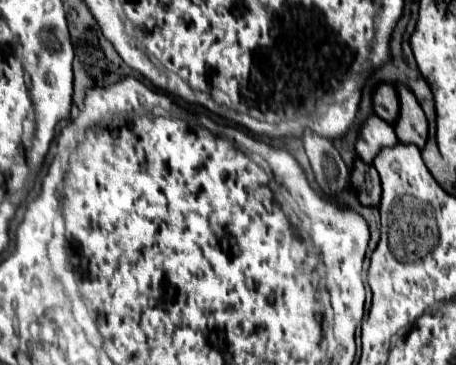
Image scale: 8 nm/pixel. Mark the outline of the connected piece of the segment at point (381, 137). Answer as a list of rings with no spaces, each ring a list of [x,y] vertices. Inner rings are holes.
[[[369,115],[359,129],[359,137],[355,141],[355,151],[363,161],[373,163],[379,149],[391,147],[395,143],[397,143],[397,137],[395,137],[393,125],[379,119],[377,115]]]

